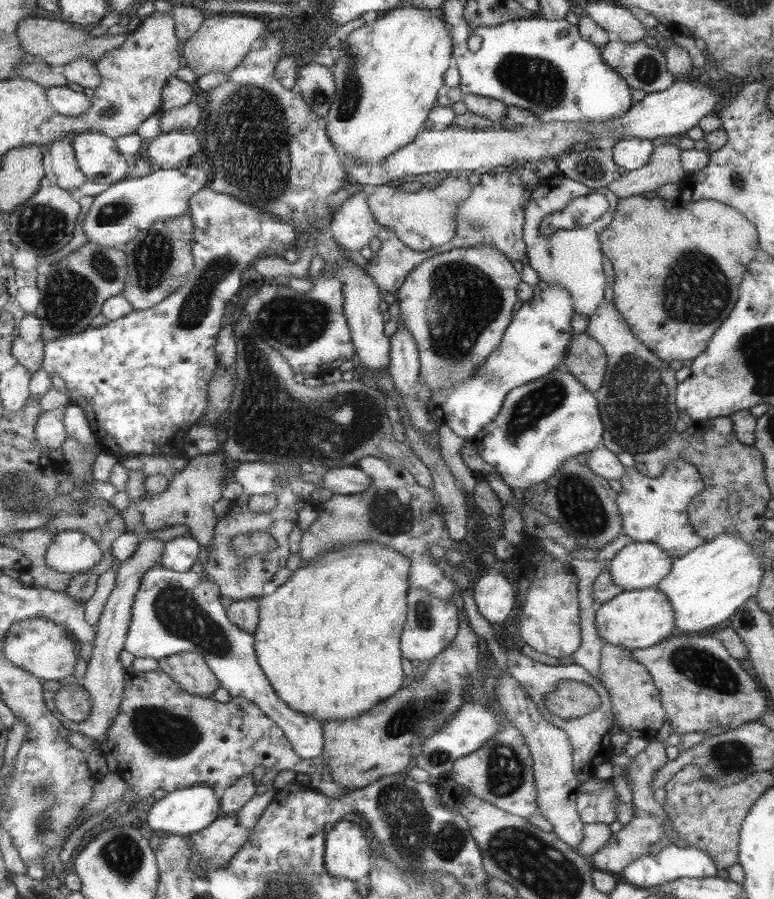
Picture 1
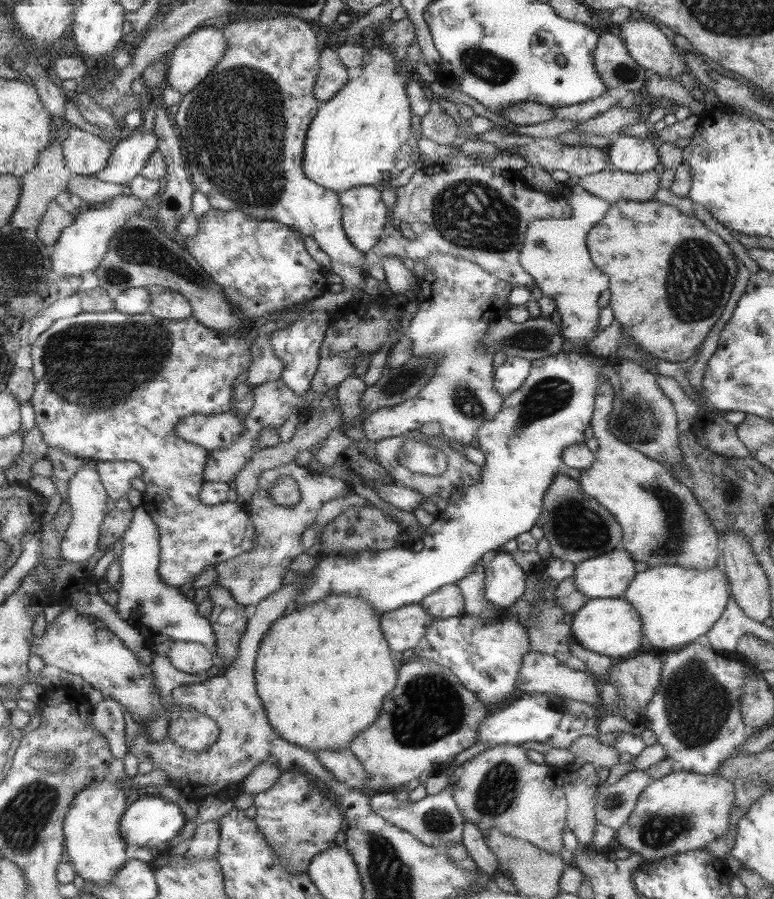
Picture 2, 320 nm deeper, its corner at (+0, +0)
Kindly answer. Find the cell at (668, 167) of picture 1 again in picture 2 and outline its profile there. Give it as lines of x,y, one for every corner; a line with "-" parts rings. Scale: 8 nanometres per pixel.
607,167
595,174
579,177
575,183
591,196
606,200
610,205
619,200
652,200
658,189
658,178
653,170
643,174
629,174

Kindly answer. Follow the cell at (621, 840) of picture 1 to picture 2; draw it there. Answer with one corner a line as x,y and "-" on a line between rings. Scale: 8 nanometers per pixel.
671,771
669,774
652,780
640,793
636,806
627,818
623,829
615,832
617,848
630,850
647,861
683,854
687,850
701,850
723,838
732,826
734,786
719,775
702,775
691,771

